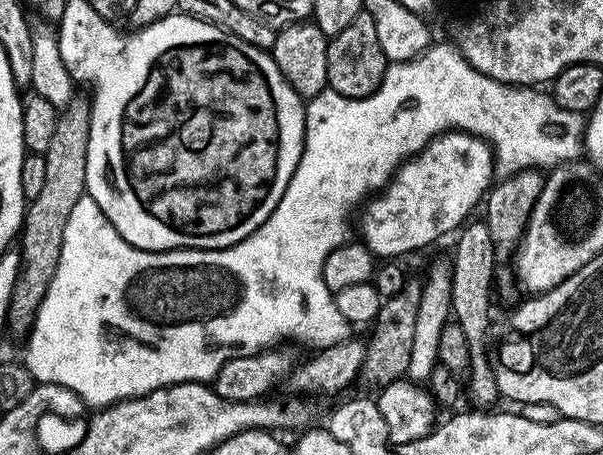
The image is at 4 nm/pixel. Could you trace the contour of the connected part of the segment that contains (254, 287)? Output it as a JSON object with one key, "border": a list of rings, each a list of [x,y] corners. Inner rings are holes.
{"border":[[[431,44],[422,56],[411,61],[396,61],[387,64],[386,74],[380,83],[380,87],[372,95],[367,97],[345,97],[335,89],[327,88],[320,91],[320,95],[309,98],[306,106],[306,138],[302,144],[300,163],[288,179],[288,187],[280,199],[280,203],[268,215],[268,219],[252,235],[248,235],[240,243],[230,245],[226,249],[167,249],[164,253],[154,253],[150,249],[138,249],[130,245],[112,227],[112,223],[100,211],[100,207],[89,196],[84,195],[76,207],[72,207],[72,215],[68,215],[68,223],[64,227],[64,243],[60,251],[60,261],[56,267],[56,273],[52,275],[52,281],[48,287],[44,299],[40,303],[37,313],[34,315],[34,324],[30,326],[30,332],[25,338],[26,358],[24,364],[33,375],[35,382],[56,383],[60,387],[68,387],[76,391],[76,395],[87,406],[105,407],[115,405],[118,401],[127,401],[130,397],[143,397],[145,393],[151,393],[157,389],[167,389],[170,385],[179,385],[185,381],[200,381],[203,383],[213,382],[214,376],[220,371],[222,364],[228,359],[240,355],[252,355],[260,353],[264,349],[277,346],[279,342],[286,343],[289,337],[295,337],[302,345],[311,345],[311,350],[327,349],[329,345],[338,345],[341,341],[351,336],[352,327],[340,315],[334,302],[334,294],[324,283],[322,268],[324,259],[336,251],[336,247],[345,245],[348,240],[346,234],[346,220],[350,212],[357,210],[371,195],[386,188],[386,185],[394,176],[395,171],[409,161],[415,153],[419,153],[429,141],[441,137],[443,133],[457,131],[471,133],[473,137],[481,137],[491,149],[494,150],[494,168],[499,178],[511,177],[513,173],[519,173],[525,169],[540,169],[549,171],[555,165],[562,165],[566,161],[576,161],[584,153],[584,134],[586,121],[583,114],[564,111],[554,102],[549,92],[541,93],[538,87],[515,87],[503,85],[500,81],[484,76],[480,71],[473,69],[462,57],[462,53],[453,44]]]}

